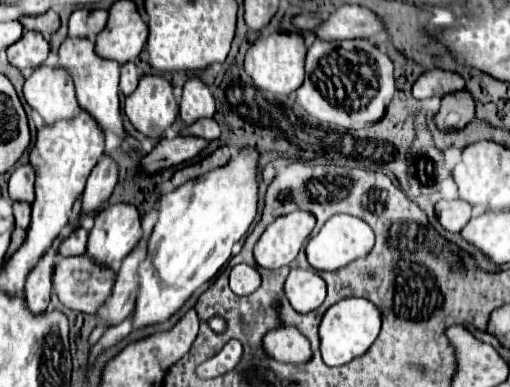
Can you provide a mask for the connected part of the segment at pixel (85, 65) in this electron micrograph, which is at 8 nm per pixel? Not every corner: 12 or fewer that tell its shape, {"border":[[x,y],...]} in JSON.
{"border":[[66,37],[52,67],[66,69],[80,109],[102,133],[126,137],[120,67],[94,41]]}

